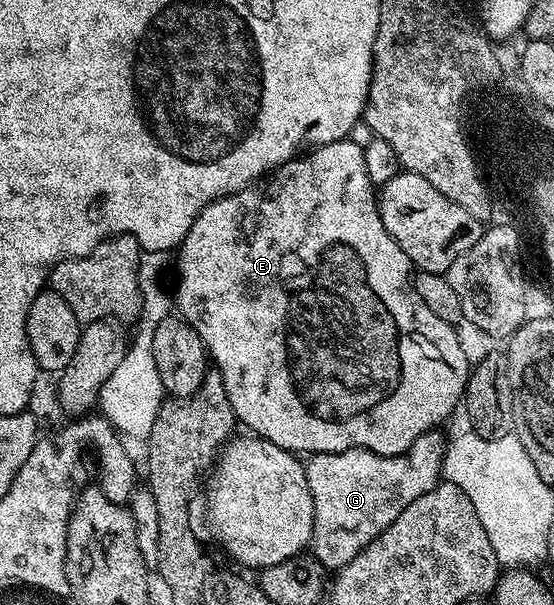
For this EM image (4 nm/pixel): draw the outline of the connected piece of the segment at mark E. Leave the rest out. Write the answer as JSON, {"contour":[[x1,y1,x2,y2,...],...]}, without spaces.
{"contour":[[346,137,325,146,316,146,313,151,308,159,303,156,291,158,267,176,257,178,238,192,216,198,209,206,202,208,194,224,190,224,190,232,186,232,180,241,175,255,177,258,174,258,174,306,179,317,192,325,208,349,209,359,222,376,222,384,226,384,226,396,230,396,230,408,234,408,237,423,241,427,249,426,255,437,270,440,278,444,278,448,291,450,297,456,347,450,369,450,378,456,407,454,418,436,427,430,443,427,443,422,458,410,470,373,468,354,456,335,457,327,446,324,446,320,438,320,438,316,434,316,434,312,422,304,418,292,413,288,412,262,406,252,402,252,394,236,386,232,386,224,382,224,378,190,366,172,364,148]]}

